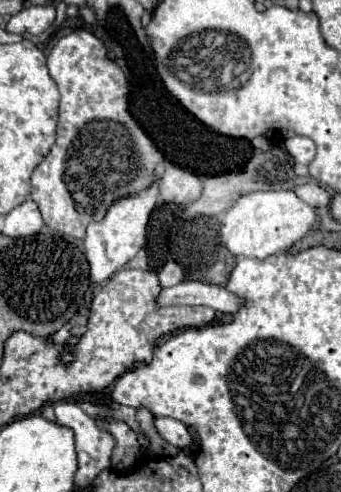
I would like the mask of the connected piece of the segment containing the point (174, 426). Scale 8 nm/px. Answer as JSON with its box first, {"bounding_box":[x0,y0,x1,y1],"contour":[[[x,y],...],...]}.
{"bounding_box":[155,417,191,449],"contour":[[[155,417],[155,429],[165,441],[169,441],[171,445],[175,445],[179,449],[185,449],[187,445],[191,445],[191,435],[189,435],[187,427],[177,419]]]}

